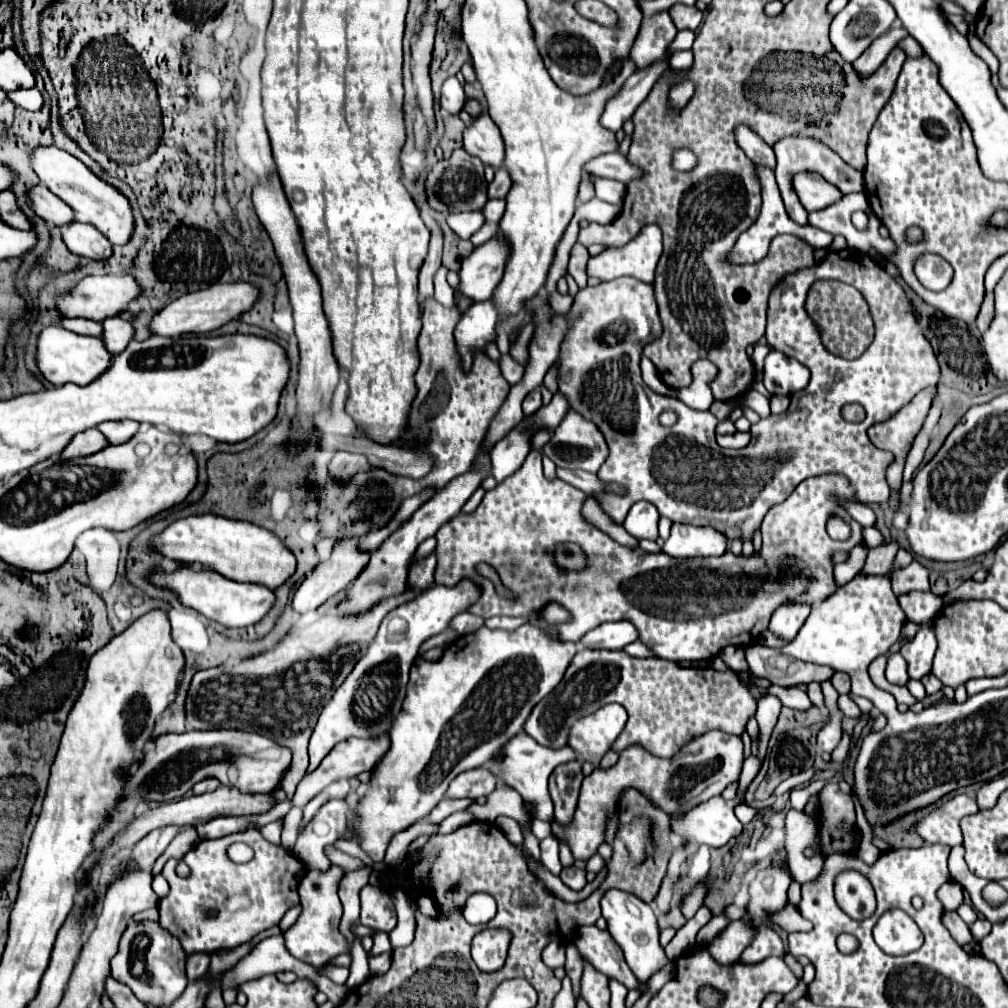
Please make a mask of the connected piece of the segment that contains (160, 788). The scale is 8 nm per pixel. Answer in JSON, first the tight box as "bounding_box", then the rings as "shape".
{"bounding_box":[88,729,292,861],"shape":[[[218,729],[218,731],[188,731],[182,735],[162,735],[156,739],[156,749],[148,751],[146,761],[142,761],[134,771],[128,771],[126,777],[126,789],[124,789],[124,797],[122,803],[118,805],[118,811],[112,815],[108,827],[94,839],[94,853],[88,857],[88,861],[92,861],[92,857],[96,857],[96,853],[100,853],[100,849],[112,839],[112,833],[120,827],[124,827],[132,817],[134,817],[134,809],[140,801],[172,801],[176,797],[182,797],[184,793],[188,793],[194,783],[206,779],[206,777],[216,777],[220,779],[222,785],[236,785],[240,791],[248,791],[248,793],[268,793],[272,791],[276,785],[280,785],[282,781],[282,773],[284,769],[290,765],[292,753],[288,749],[284,749],[282,745],[270,741],[268,737],[262,737],[258,733],[248,733],[248,731],[236,731],[236,729]]]}

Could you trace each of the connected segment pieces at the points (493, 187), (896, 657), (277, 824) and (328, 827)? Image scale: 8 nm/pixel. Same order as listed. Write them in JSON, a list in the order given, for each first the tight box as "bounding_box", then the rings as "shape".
[{"bounding_box":[488,167,510,199],"shape":[[[502,167],[496,171],[496,177],[494,181],[488,185],[488,199],[504,199],[510,191],[510,175],[508,171]]]},{"bounding_box":[885,652,908,685],"shape":[[[899,652],[889,657],[885,675],[892,685],[904,685],[908,681],[906,661],[902,659],[902,655]]]},{"bounding_box":[262,819,282,843],"shape":[[[278,819],[274,823],[268,823],[268,825],[262,827],[264,839],[268,839],[272,843],[280,843],[280,831],[282,831],[282,819]]]},{"bounding_box":[294,800,351,869],"shape":[[[333,800],[324,804],[317,812],[316,819],[308,821],[308,825],[300,831],[294,845],[294,855],[308,869],[328,869],[330,861],[324,855],[324,847],[344,835],[351,813],[346,801]]]}]

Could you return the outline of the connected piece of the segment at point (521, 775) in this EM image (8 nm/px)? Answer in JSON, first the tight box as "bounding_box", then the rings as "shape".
{"bounding_box":[490,731,576,821],"shape":[[[524,731],[518,733],[516,737],[512,737],[508,741],[508,745],[504,745],[500,749],[500,753],[496,753],[496,757],[492,759],[490,763],[490,771],[500,779],[504,781],[506,785],[514,787],[524,801],[530,801],[534,805],[534,811],[532,815],[536,819],[544,819],[544,821],[550,821],[554,817],[554,805],[552,805],[552,799],[550,799],[550,793],[548,793],[548,777],[550,773],[562,765],[562,763],[568,763],[568,761],[574,761],[576,757],[576,751],[572,747],[562,747],[562,749],[550,749],[550,747],[542,747],[538,745],[532,737],[528,737]]]}

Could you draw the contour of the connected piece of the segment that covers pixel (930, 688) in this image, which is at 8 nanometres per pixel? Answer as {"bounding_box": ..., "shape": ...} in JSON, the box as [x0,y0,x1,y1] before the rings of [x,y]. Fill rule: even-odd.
{"bounding_box":[921,674,943,695],"shape":[[[928,674],[921,679],[922,684],[925,687],[926,694],[932,695],[942,689],[943,684],[934,675]]]}

